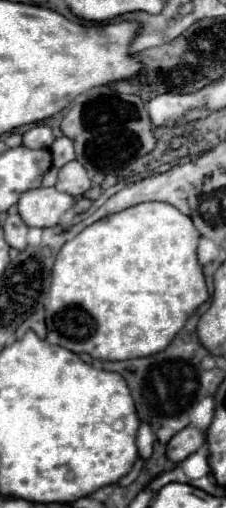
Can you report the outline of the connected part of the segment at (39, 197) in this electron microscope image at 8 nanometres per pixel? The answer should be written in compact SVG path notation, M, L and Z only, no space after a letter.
M39 187L21 193L17 211L27 227L55 227L59 219L73 207L75 199L55 187Z

